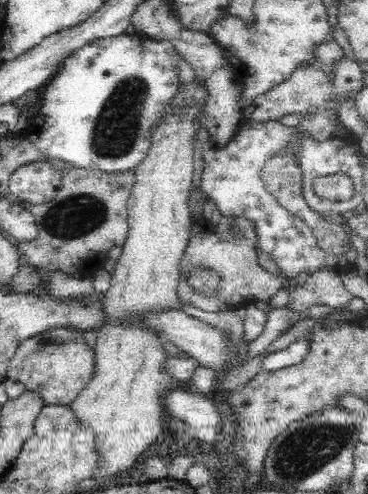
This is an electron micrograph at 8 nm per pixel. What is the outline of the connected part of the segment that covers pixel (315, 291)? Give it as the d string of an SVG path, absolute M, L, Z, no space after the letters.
M325 270L314 274L298 288L293 288L287 306L294 312L302 312L312 306L323 304L340 308L347 306L352 299L342 283L341 274Z

